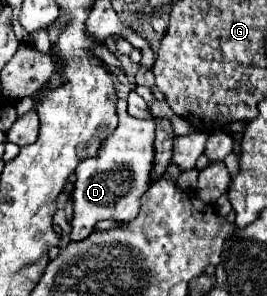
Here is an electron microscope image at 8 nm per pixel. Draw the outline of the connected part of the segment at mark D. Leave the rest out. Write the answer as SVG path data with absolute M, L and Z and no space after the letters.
M117 107L119 125L105 139L95 157L87 157L77 165L77 181L73 187L73 229L69 237L73 241L85 239L95 231L95 223L103 219L131 221L141 207L141 197L153 183L153 159L155 159L155 121L143 121L129 117L125 107Z

